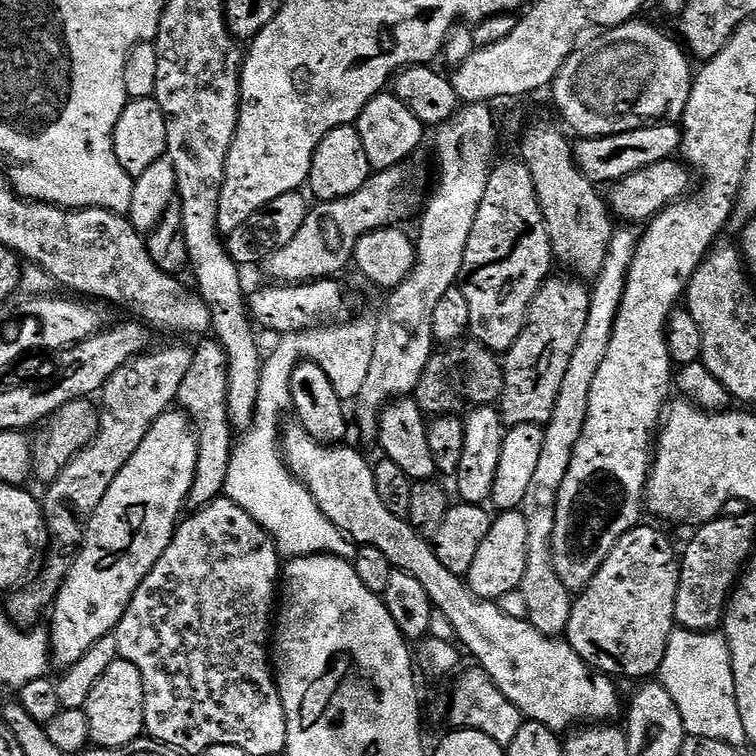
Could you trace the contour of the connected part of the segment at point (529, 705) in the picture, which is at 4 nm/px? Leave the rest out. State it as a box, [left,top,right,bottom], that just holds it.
[282,426,622,734]

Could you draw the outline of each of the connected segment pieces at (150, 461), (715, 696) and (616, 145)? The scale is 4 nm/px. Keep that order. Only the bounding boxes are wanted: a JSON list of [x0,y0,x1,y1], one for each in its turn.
[[50,410,198,670],[658,627,748,750],[574,123,681,186]]

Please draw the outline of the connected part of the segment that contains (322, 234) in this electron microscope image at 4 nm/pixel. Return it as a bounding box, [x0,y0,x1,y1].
[262,166,423,286]

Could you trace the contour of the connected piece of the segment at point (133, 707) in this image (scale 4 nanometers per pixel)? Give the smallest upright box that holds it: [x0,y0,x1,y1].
[83,660,145,748]

